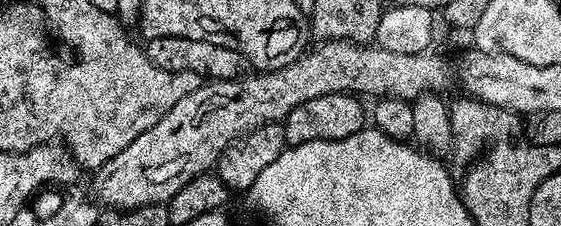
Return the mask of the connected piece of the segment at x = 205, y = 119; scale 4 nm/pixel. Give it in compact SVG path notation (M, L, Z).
M346 39L323 41L315 46L304 51L297 61L276 71L250 73L242 79L207 81L193 93L181 97L181 101L177 101L177 105L173 105L173 109L157 125L141 133L141 137L137 137L133 145L125 145L125 149L121 149L117 157L109 157L105 165L94 168L95 180L91 183L95 190L94 198L107 207L121 209L154 203L166 205L171 202L177 189L181 189L198 175L208 174L218 164L225 148L249 132L256 131L261 125L286 119L288 113L297 109L297 105L313 101L313 97L358 93L360 96L375 95L374 97L414 101L427 92L443 93L451 83L451 71L447 68L446 61L439 55L431 55L432 53L397 53L378 45L348 43Z

